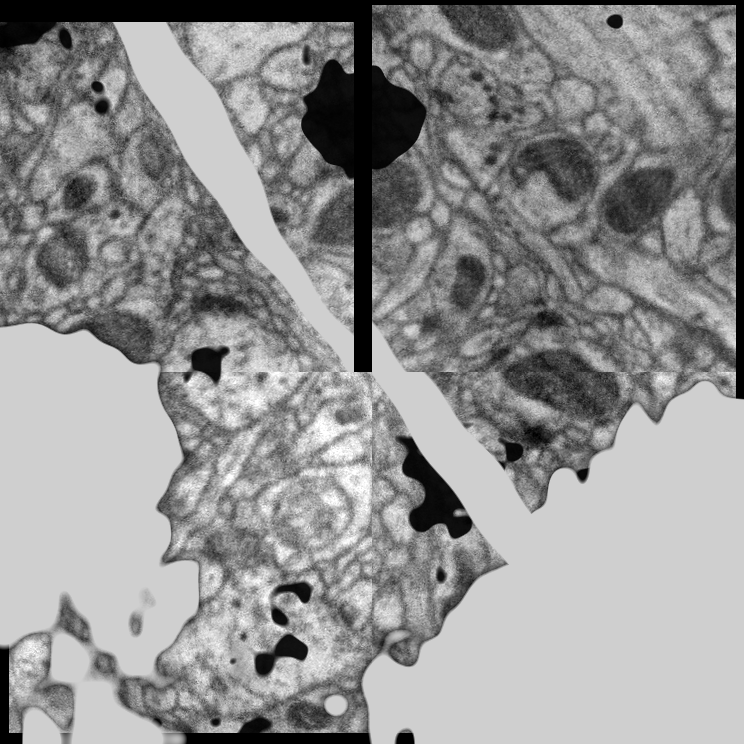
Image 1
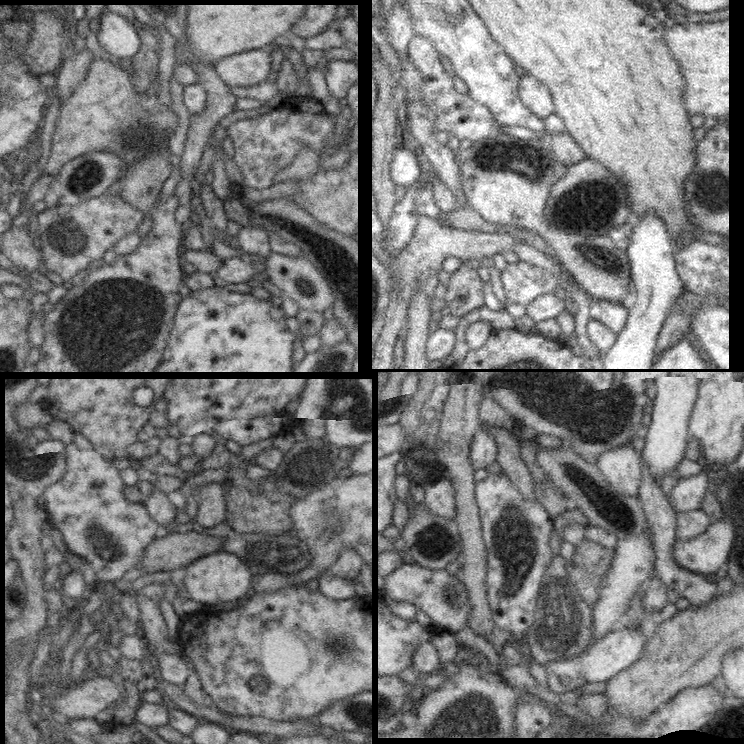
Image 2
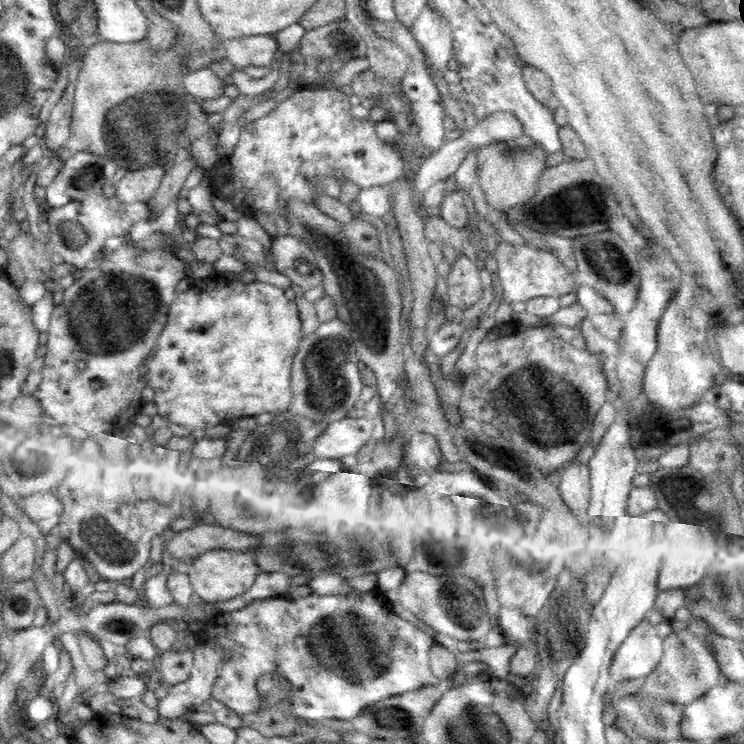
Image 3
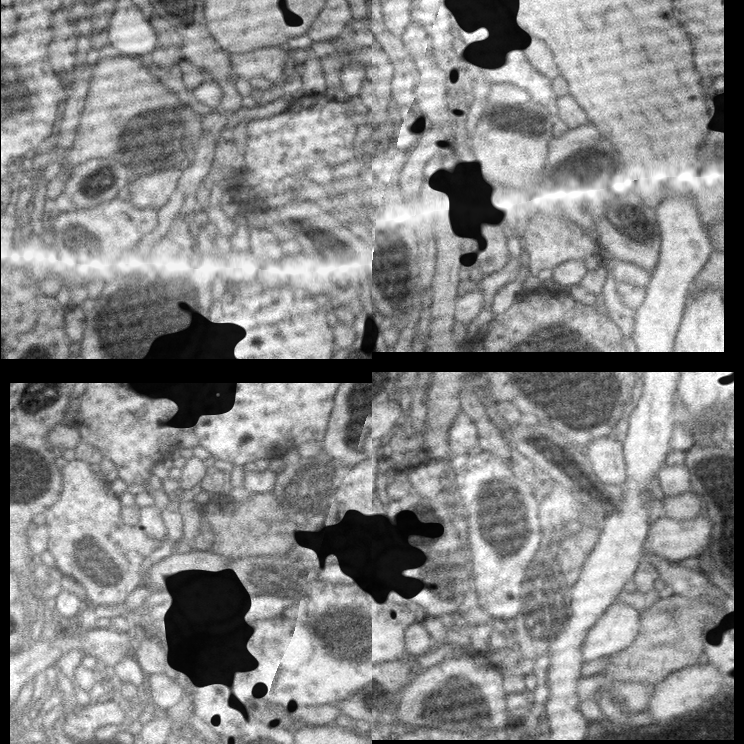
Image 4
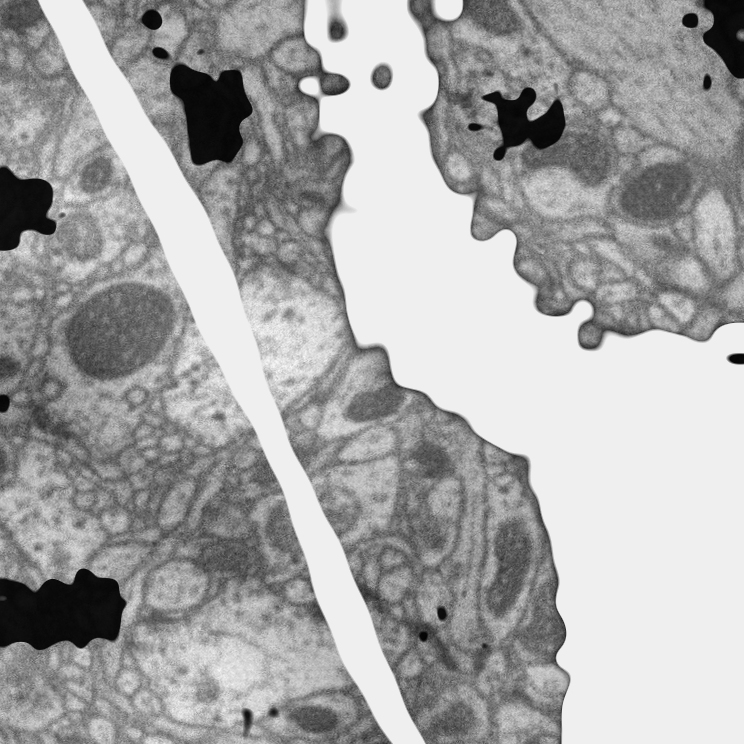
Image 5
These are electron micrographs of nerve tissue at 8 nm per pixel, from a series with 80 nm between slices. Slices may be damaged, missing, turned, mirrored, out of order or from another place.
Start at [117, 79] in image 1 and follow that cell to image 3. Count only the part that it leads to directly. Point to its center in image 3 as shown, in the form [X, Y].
[121, 19]

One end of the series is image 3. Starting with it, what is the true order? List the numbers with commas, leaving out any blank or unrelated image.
3, 4, 2, 5, 1

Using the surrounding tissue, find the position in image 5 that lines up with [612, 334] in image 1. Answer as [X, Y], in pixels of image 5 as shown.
[637, 323]

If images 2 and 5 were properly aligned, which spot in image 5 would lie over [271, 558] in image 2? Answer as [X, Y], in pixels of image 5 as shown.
[232, 562]

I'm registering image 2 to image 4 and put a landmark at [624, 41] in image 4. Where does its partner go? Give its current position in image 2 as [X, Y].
[618, 77]

